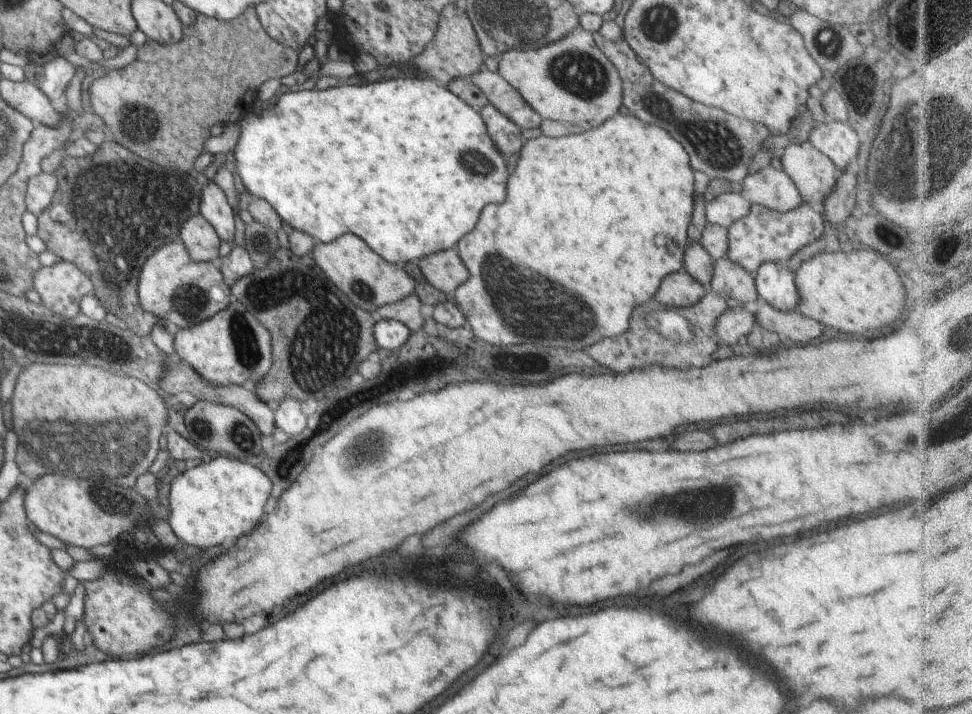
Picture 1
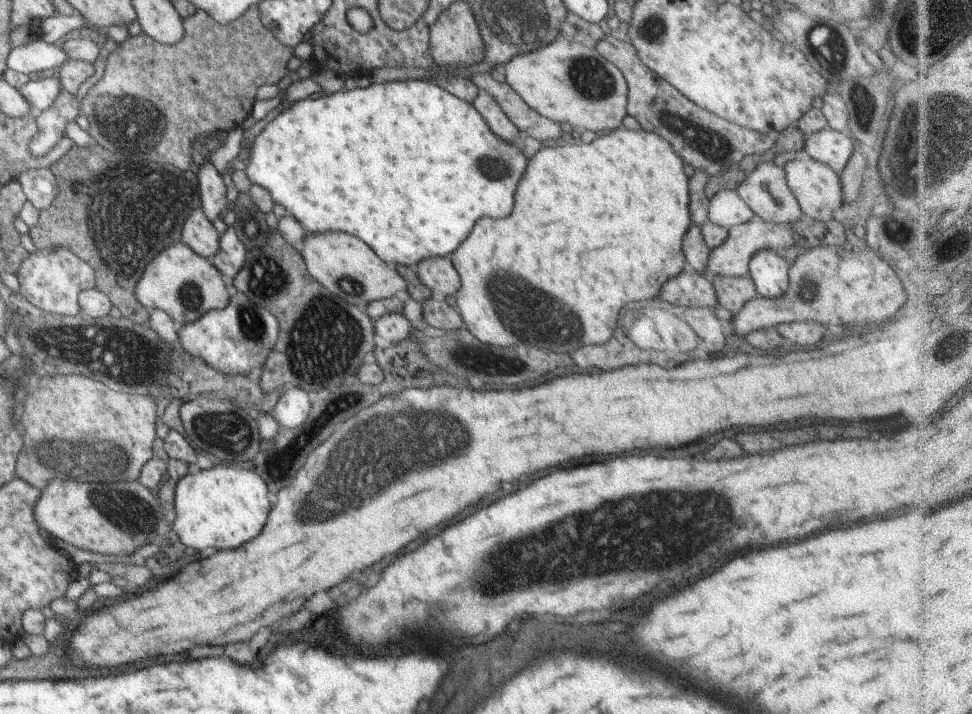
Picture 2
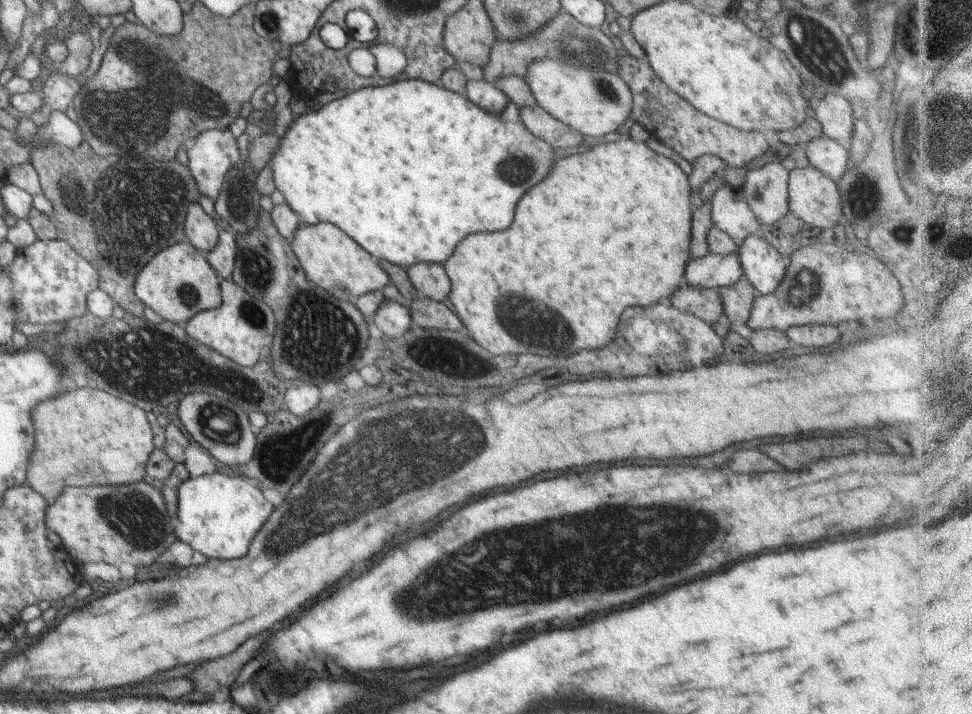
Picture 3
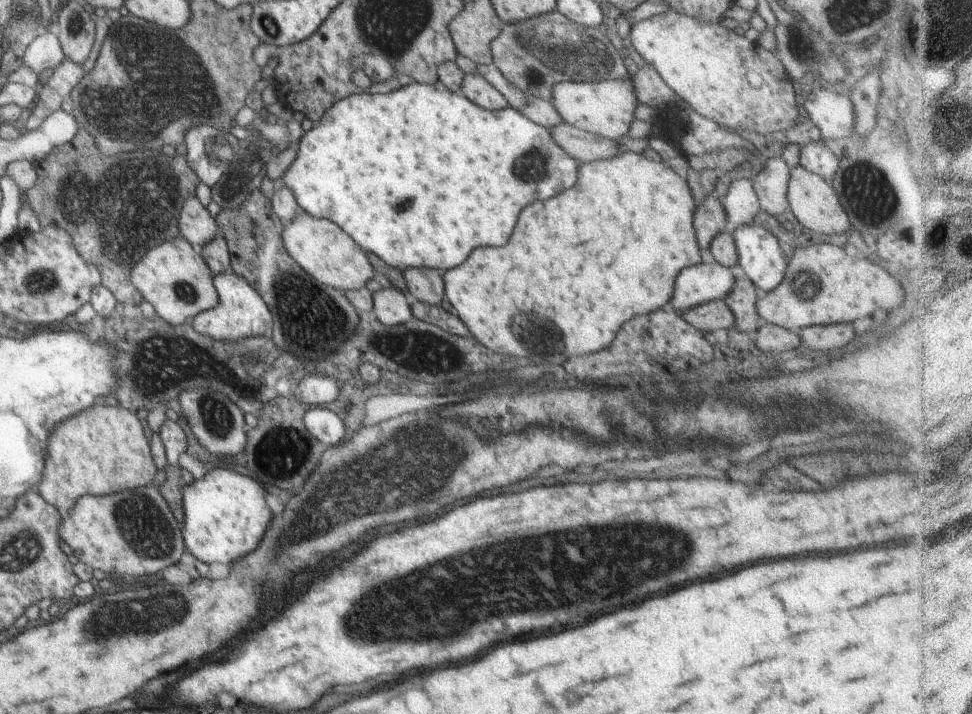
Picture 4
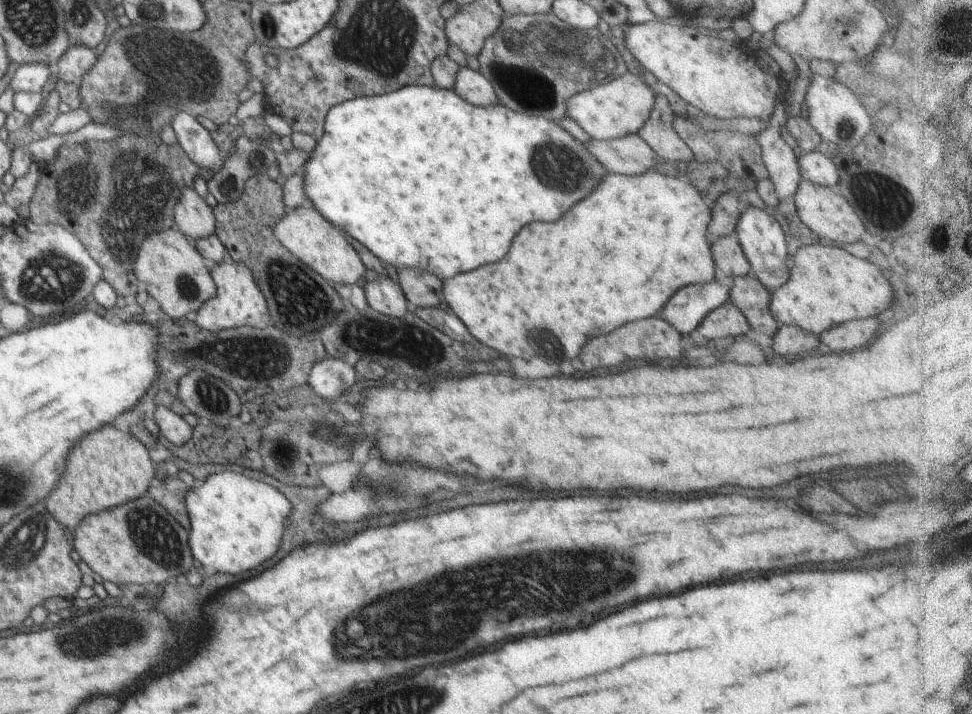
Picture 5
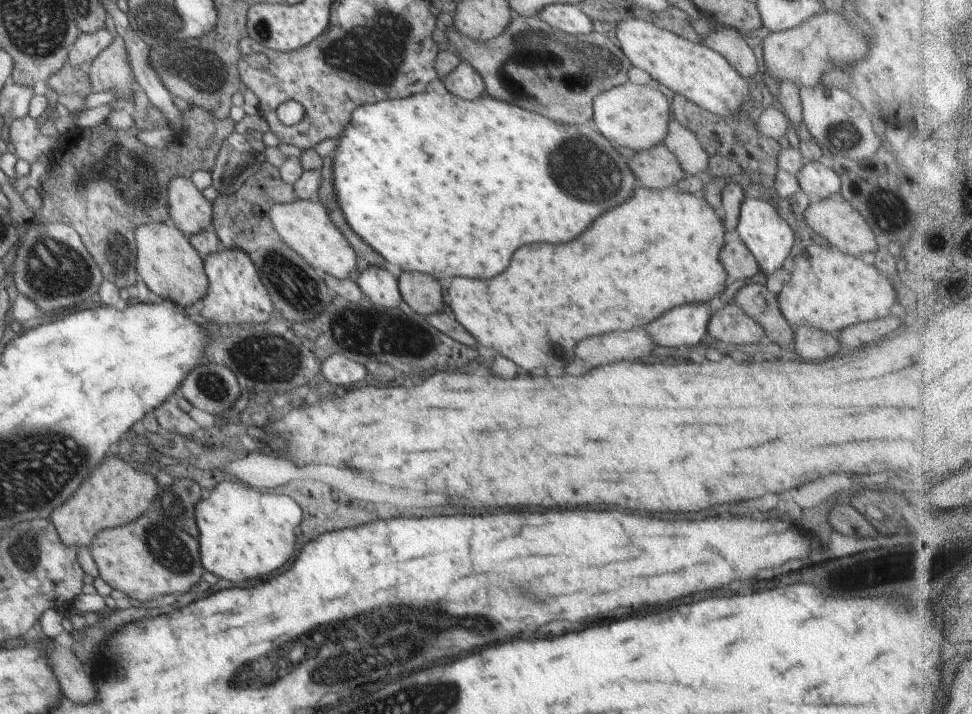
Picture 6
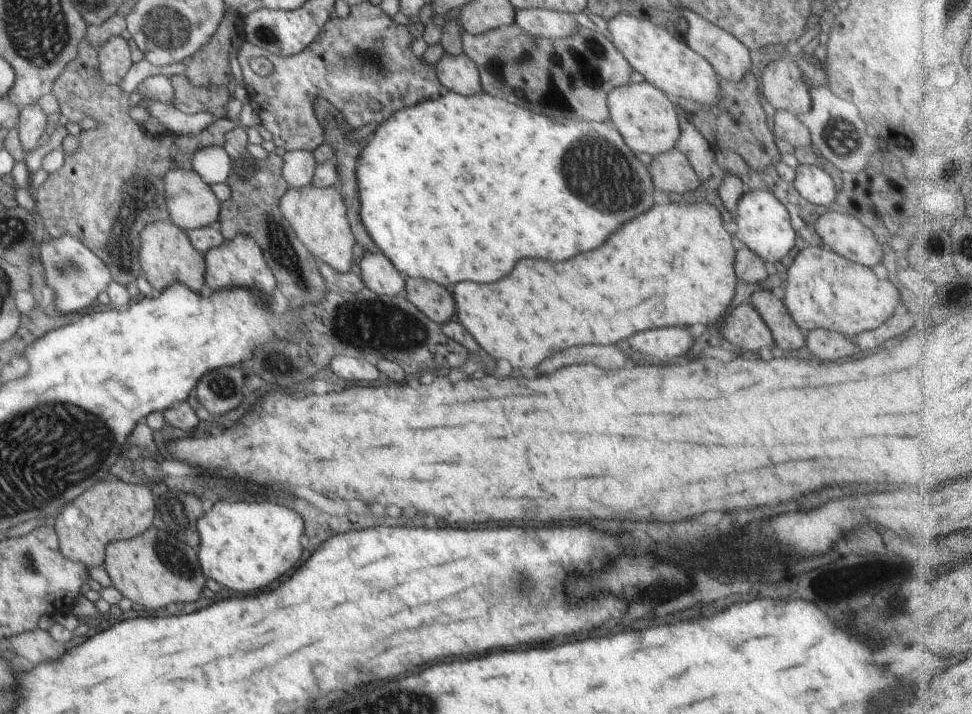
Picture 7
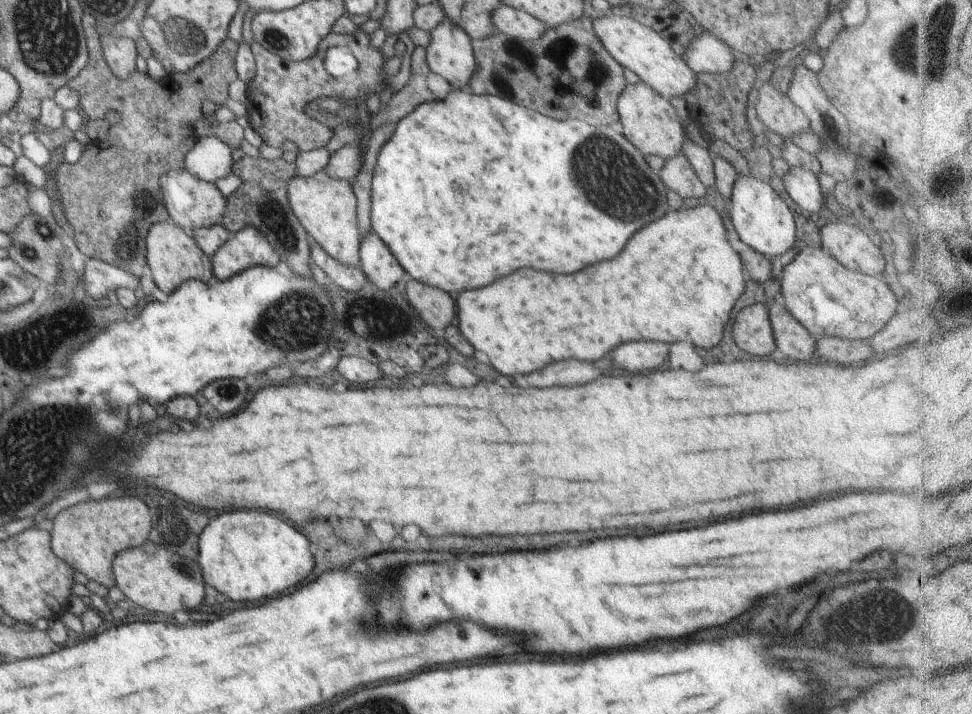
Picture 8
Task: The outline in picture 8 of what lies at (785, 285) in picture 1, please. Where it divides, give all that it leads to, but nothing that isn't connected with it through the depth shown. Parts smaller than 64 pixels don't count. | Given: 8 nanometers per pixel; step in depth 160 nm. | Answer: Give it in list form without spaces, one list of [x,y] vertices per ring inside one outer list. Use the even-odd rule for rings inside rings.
[[[754,173],[738,175],[732,190],[729,214],[740,240],[769,261],[792,249],[796,241],[796,222],[788,205],[767,183]]]

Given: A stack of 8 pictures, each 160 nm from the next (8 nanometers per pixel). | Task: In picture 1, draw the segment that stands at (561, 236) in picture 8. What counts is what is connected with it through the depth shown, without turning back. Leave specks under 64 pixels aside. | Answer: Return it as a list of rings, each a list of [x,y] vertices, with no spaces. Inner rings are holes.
[[[400,76],[395,79],[383,79],[378,82],[363,83],[360,85],[340,84],[337,87],[330,87],[329,89],[323,91],[313,89],[311,91],[301,91],[296,93],[287,92],[282,95],[278,95],[278,98],[279,99],[276,100],[277,104],[275,106],[269,106],[267,110],[262,110],[260,116],[254,116],[253,114],[248,113],[250,116],[247,116],[243,121],[239,122],[241,126],[241,133],[239,142],[237,143],[233,152],[236,158],[237,174],[240,176],[240,180],[243,182],[247,192],[250,195],[254,195],[266,200],[266,202],[268,202],[268,204],[270,204],[270,206],[272,206],[272,208],[274,208],[274,210],[280,215],[282,220],[290,224],[293,229],[309,234],[317,242],[329,243],[336,240],[343,234],[354,232],[356,236],[359,236],[374,252],[376,252],[376,254],[378,254],[378,256],[381,256],[386,262],[403,265],[407,262],[416,260],[420,261],[424,257],[430,256],[431,254],[454,248],[457,242],[465,234],[468,234],[475,229],[476,223],[481,214],[481,210],[486,205],[499,205],[506,200],[506,185],[508,177],[510,176],[508,174],[508,166],[506,165],[506,156],[504,156],[497,149],[497,146],[493,143],[493,140],[487,133],[487,128],[485,127],[485,122],[483,121],[481,114],[476,112],[476,110],[474,110],[471,106],[468,106],[467,102],[464,102],[461,98],[458,98],[458,96],[452,94],[452,91],[438,86],[434,79],[422,76],[417,76],[415,78]]]

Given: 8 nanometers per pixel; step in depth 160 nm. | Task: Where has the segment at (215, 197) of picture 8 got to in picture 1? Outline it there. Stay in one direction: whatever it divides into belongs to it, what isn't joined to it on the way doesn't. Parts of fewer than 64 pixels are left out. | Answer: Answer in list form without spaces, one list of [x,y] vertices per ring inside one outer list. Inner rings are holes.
[[[200,213],[191,216],[180,229],[180,240],[196,262],[216,262],[221,238]]]

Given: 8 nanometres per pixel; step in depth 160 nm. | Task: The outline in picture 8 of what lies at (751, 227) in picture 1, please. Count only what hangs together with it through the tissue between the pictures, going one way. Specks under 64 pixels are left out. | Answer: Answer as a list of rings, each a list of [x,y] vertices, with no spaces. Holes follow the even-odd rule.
[[[630,342],[624,346],[618,346],[612,352],[612,360],[616,366],[628,372],[646,372],[652,368],[658,368],[664,364],[668,354],[666,344],[656,342]]]

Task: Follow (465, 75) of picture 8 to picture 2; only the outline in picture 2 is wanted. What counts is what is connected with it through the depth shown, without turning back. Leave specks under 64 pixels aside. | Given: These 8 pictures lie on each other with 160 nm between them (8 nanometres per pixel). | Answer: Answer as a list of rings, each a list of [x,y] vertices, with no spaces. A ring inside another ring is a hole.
[[[479,89],[472,104],[496,136],[504,139],[506,142],[521,143],[523,135],[519,128],[508,118],[499,102],[490,93]]]

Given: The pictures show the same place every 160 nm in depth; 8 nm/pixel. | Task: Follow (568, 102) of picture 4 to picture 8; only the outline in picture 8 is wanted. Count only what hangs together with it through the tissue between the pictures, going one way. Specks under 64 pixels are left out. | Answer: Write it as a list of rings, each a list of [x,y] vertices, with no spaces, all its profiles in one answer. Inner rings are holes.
[[[627,84],[617,100],[620,131],[643,155],[655,155],[664,161],[674,158],[682,151],[684,129],[679,116],[668,99],[657,94],[646,84]]]

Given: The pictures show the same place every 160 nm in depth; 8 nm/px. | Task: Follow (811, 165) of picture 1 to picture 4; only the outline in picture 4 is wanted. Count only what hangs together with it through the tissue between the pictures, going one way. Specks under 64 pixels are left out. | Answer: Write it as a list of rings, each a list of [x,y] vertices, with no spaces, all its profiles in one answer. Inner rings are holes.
[[[802,165],[789,169],[790,178],[787,190],[788,204],[796,218],[800,230],[810,229],[818,234],[844,234],[850,228],[850,219],[844,211],[838,193],[831,183],[826,182],[821,176],[806,170]]]

